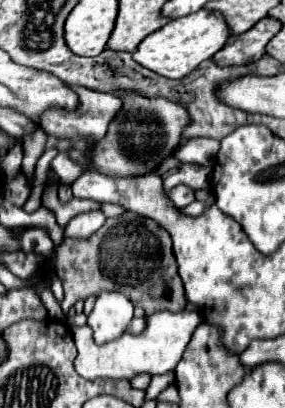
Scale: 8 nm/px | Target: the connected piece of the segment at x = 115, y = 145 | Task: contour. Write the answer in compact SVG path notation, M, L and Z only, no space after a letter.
M121 95L125 109L115 117L111 123L107 137L95 143L91 153L91 169L111 175L145 175L151 173L163 159L167 159L179 141L183 127L187 125L189 117L181 105L175 105L167 99L147 101L139 95Z

